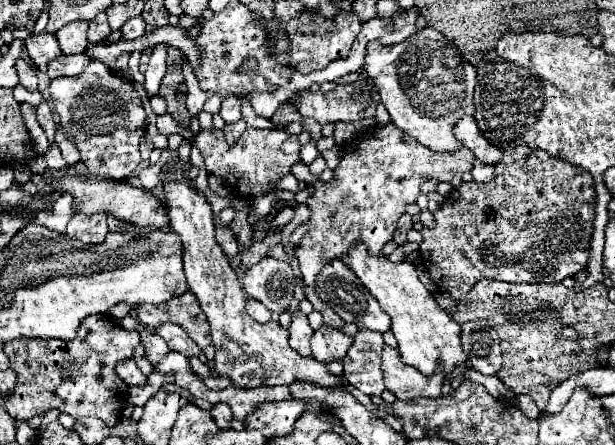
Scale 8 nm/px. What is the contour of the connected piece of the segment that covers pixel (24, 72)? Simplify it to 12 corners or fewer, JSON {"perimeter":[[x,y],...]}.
{"perimeter":[[16,60],[20,84],[28,90],[38,88],[34,68],[26,60]]}

